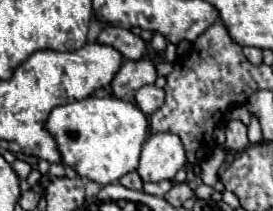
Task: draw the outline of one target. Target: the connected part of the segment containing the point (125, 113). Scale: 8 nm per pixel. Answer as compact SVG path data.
M89 96L51 110L45 128L55 136L67 166L75 168L79 176L107 186L139 168L139 154L149 134L149 120L127 100Z

